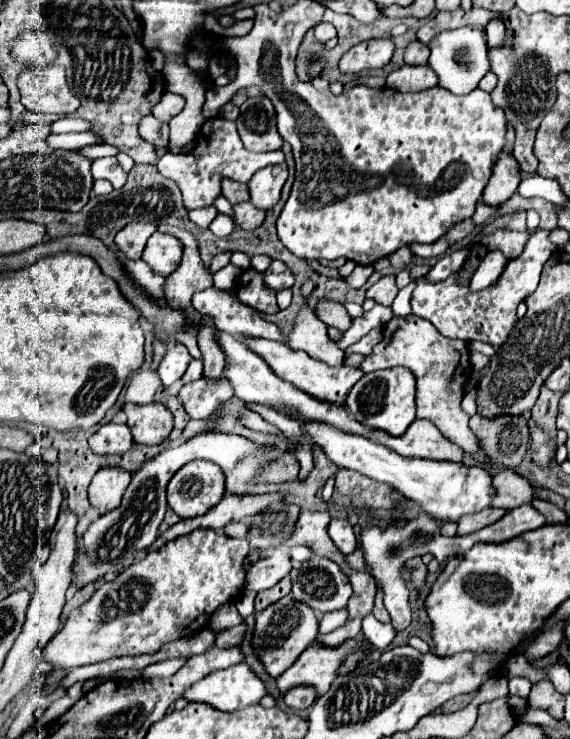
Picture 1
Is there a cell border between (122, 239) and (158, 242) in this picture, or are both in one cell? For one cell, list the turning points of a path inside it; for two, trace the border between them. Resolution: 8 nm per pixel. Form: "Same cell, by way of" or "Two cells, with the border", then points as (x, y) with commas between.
Two cells, with the border (141, 258), (141, 255), (145, 250), (145, 245), (149, 240), (149, 237), (151, 237), (153, 233), (156, 233), (158, 231)

